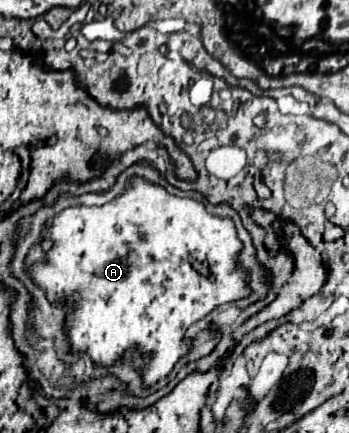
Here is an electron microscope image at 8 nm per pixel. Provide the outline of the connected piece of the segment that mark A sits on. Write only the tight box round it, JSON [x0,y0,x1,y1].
[26,178,250,386]

